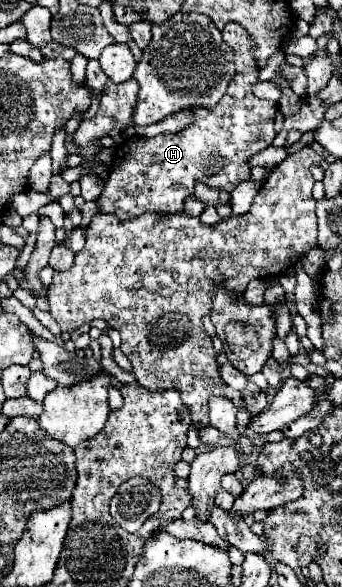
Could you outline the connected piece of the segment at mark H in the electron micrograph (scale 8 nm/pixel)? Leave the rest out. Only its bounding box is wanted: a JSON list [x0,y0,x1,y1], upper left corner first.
[98,23,278,223]

